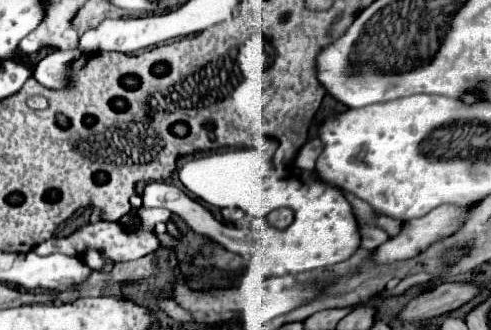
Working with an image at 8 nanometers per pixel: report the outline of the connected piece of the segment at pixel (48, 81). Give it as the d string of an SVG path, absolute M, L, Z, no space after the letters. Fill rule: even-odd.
M51 52L43 60L39 60L33 68L33 78L47 88L63 88L69 78L69 64L79 58L81 52Z

